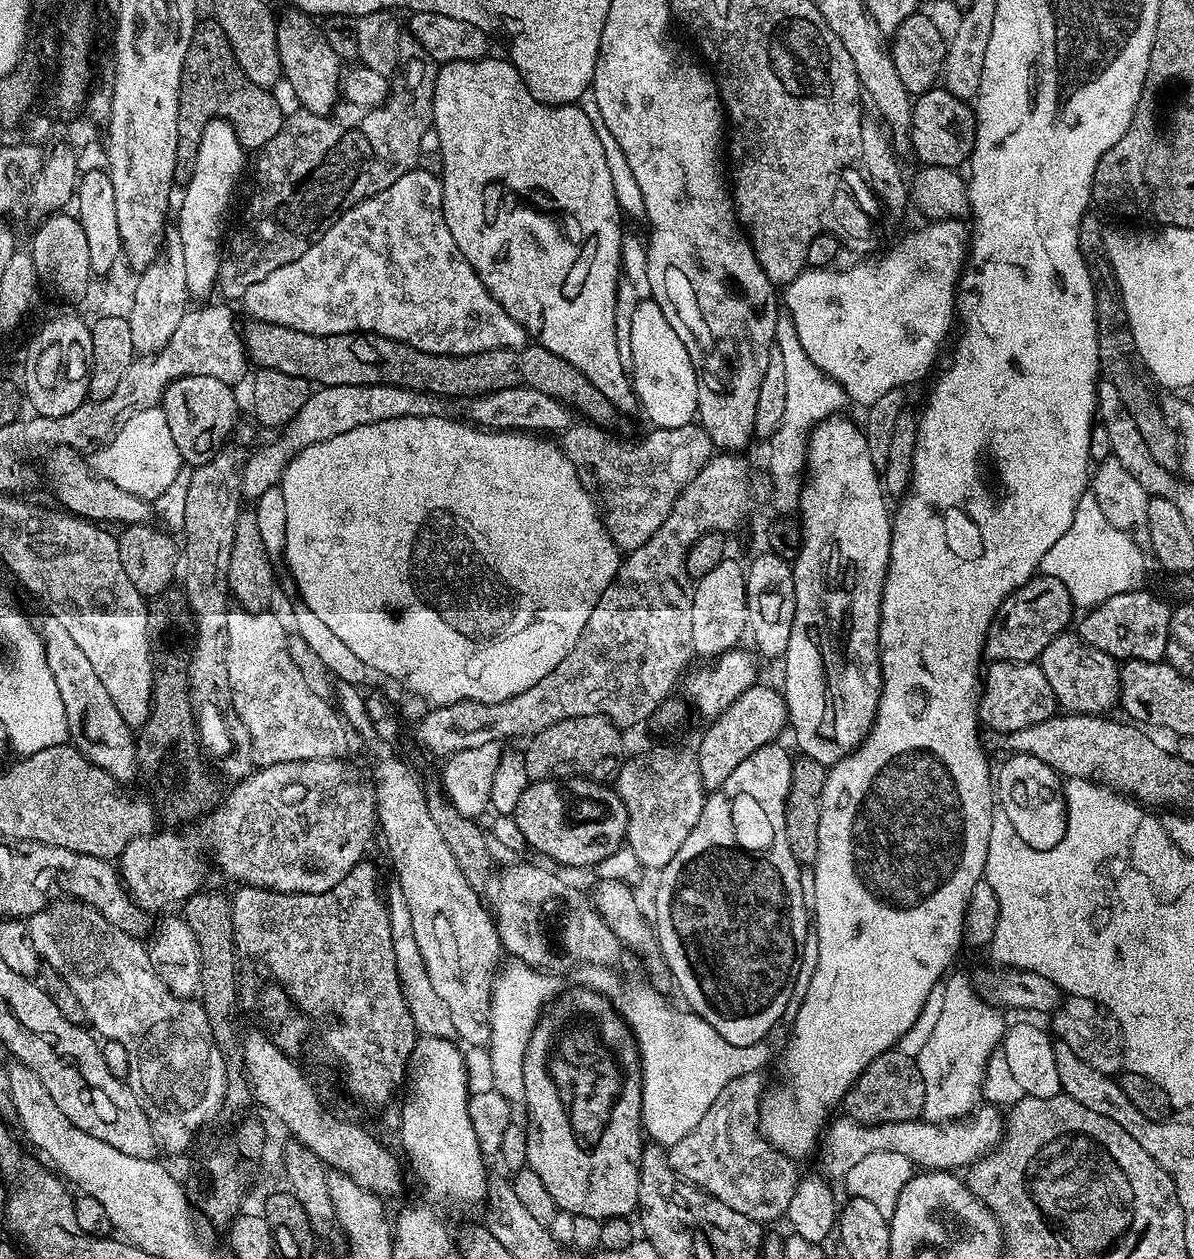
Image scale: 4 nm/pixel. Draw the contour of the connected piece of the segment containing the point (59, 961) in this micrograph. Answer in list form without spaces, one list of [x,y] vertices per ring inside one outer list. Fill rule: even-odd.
[[[68,902],[64,912],[45,910],[27,917],[34,950],[51,971],[57,972],[78,994],[87,1023],[105,1041],[121,1043],[128,1052],[129,1068],[126,1077],[128,1089],[149,1109],[150,1126],[159,1147],[172,1156],[180,1156],[188,1147],[197,1143],[196,1135],[215,1118],[220,1107],[225,1107],[226,1071],[222,1053],[215,1045],[210,1032],[209,1019],[200,1002],[192,998],[174,996],[154,970],[147,947],[136,941],[131,932],[122,932],[91,904]]]

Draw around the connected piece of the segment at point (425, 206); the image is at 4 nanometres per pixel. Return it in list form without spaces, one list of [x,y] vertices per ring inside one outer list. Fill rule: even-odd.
[[[417,166],[411,172],[402,174],[402,178],[394,182],[394,186],[386,186],[386,190],[346,210],[346,214],[342,214],[342,218],[338,218],[338,222],[334,222],[334,226],[330,226],[330,230],[326,230],[326,234],[322,234],[322,238],[318,238],[318,242],[314,242],[314,246],[310,246],[310,250],[302,254],[302,258],[266,274],[262,282],[254,282],[254,286],[246,290],[242,307],[249,312],[247,315],[253,320],[265,320],[278,326],[290,326],[290,330],[302,330],[306,334],[329,336],[347,332],[373,332],[414,346],[420,352],[439,356],[469,356],[495,348],[523,348],[530,340],[528,331],[518,322],[514,322],[510,314],[506,314],[504,307],[488,293],[487,286],[482,282],[482,278],[478,278],[474,266],[470,266],[462,250],[458,250],[458,242],[454,242],[454,234],[450,234],[450,226],[446,226],[444,185],[441,177],[437,173],[435,176],[434,173],[427,172],[423,166]]]

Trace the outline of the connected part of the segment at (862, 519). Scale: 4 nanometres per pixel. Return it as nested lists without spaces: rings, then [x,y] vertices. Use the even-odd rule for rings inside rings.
[[[837,414],[833,415],[827,420],[821,421],[817,424],[808,438],[808,454],[807,454],[807,467],[806,475],[803,477],[803,487],[800,490],[800,507],[798,509],[798,523],[800,526],[800,533],[804,535],[802,538],[802,546],[800,552],[796,555],[794,563],[791,565],[793,578],[794,578],[794,597],[797,603],[794,606],[794,620],[790,631],[789,645],[786,646],[786,650],[782,657],[782,664],[784,664],[784,688],[782,687],[782,695],[786,706],[788,707],[788,724],[790,728],[796,731],[796,744],[801,749],[799,750],[803,755],[809,756],[814,762],[823,764],[825,766],[831,766],[838,763],[848,753],[853,752],[859,744],[868,737],[868,732],[872,728],[872,723],[876,717],[876,711],[878,710],[878,702],[880,701],[880,691],[882,690],[882,674],[880,673],[880,603],[882,602],[882,590],[884,589],[884,579],[888,573],[888,559],[890,558],[890,542],[892,541],[892,516],[890,515],[890,508],[888,512],[889,501],[886,499],[886,493],[882,483],[882,476],[878,469],[874,466],[874,462],[870,462],[870,446],[866,446],[866,438],[864,437],[863,427],[859,423],[856,424],[852,420],[843,420],[844,416]]]

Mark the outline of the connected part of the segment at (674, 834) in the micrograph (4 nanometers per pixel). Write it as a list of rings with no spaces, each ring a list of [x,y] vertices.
[[[656,746],[631,756],[621,763],[614,786],[627,810],[625,841],[641,867],[659,870],[677,854],[679,847],[690,836],[690,831],[697,825],[704,809],[706,793],[699,773],[698,758],[695,749],[690,746]]]

